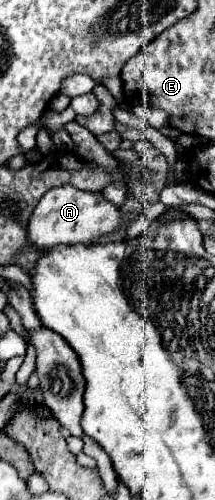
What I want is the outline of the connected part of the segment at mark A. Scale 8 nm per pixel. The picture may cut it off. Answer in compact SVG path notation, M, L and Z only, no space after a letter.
M61 185L49 189L33 209L27 225L27 243L37 249L51 249L61 243L91 243L103 235L115 233L125 225L127 215L115 203L107 201L103 193L81 191L73 185Z

